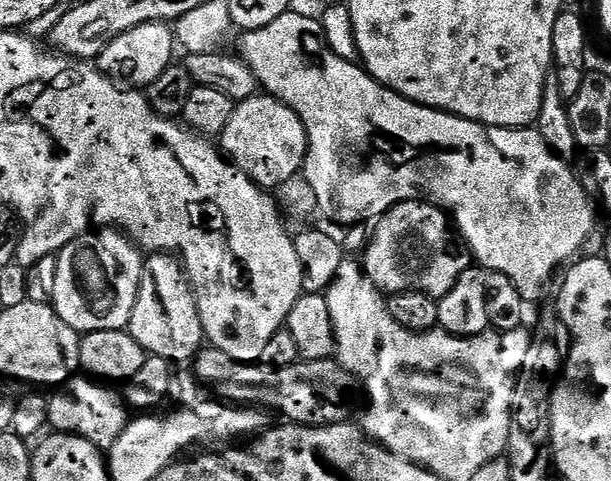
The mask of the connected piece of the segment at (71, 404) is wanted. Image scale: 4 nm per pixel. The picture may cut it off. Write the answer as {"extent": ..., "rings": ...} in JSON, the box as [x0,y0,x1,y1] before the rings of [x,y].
{"extent":[49,374,128,450],"rings":[[[82,374],[67,380],[53,393],[55,396],[49,397],[49,427],[58,434],[84,438],[92,442],[99,450],[109,450],[116,442],[116,438],[124,434],[128,423],[128,415],[126,416],[128,408],[123,397],[119,393],[117,396],[110,388],[113,387],[102,382],[95,382]]]}

